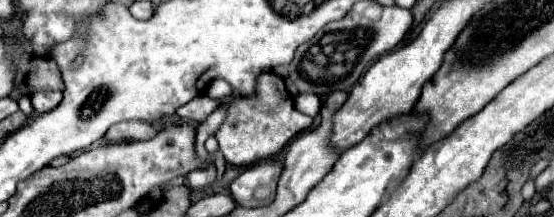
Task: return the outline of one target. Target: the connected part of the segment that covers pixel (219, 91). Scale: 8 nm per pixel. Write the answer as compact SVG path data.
M215 79L209 87L207 87L207 95L209 97L217 97L217 99L225 99L231 93L229 83L225 83L225 79Z

